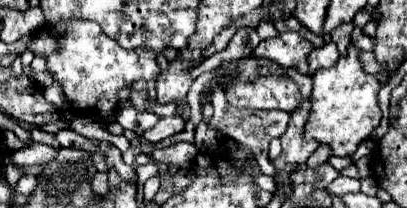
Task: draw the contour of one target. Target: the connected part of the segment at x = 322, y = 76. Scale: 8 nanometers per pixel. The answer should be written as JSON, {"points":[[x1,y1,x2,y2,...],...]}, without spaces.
{"points":[[350,46,348,54,340,56,332,68,322,68,322,70,314,72,314,76,312,76,314,86,312,86,312,98,310,98,310,114,308,114,308,120,304,126,304,140,316,140,318,144,330,146,332,156,354,154,358,144,374,132,374,128,380,124,380,118,382,118,382,112,378,108,378,100,376,100,376,96,380,92,380,82,372,74,366,74,362,70,358,56,360,56,360,50]]}

